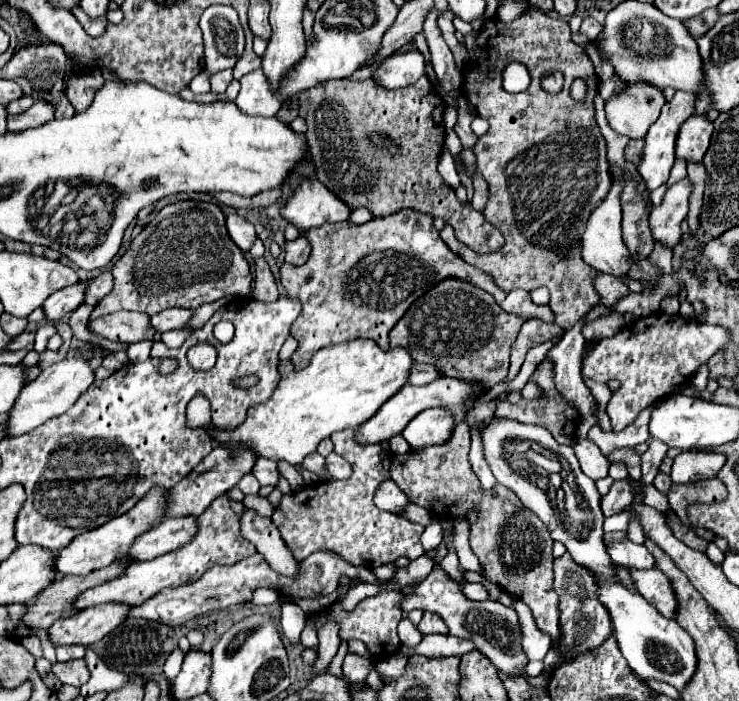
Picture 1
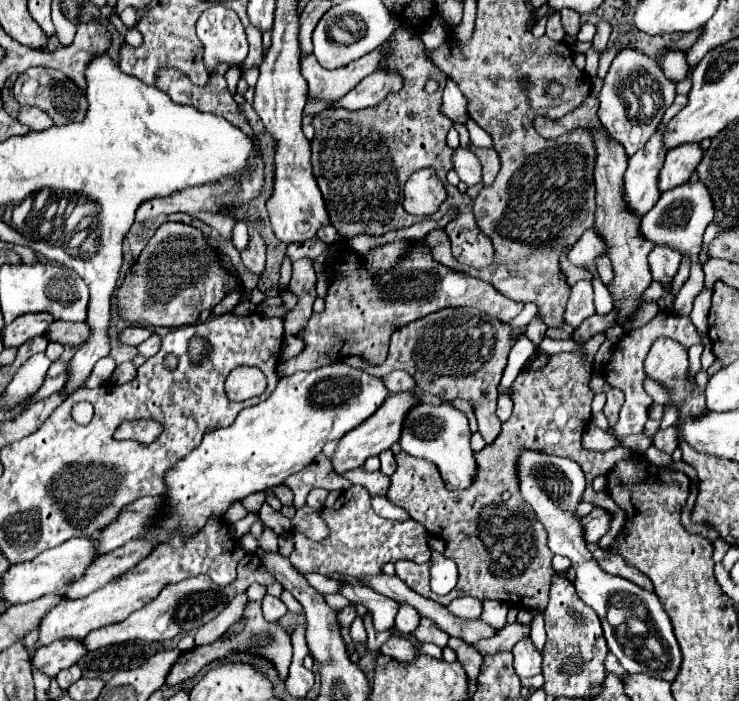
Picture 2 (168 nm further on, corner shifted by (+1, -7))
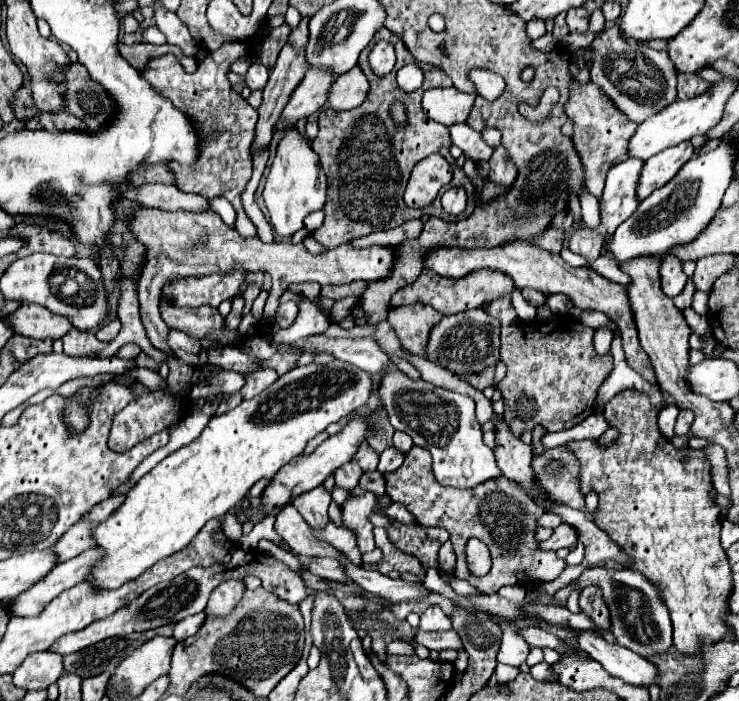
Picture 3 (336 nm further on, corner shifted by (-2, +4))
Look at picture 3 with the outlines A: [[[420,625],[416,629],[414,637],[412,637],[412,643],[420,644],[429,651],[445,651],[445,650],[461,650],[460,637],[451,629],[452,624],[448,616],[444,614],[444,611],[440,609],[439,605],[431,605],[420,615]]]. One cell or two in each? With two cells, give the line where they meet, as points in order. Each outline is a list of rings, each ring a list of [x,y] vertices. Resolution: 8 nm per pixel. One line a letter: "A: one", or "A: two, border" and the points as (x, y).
A: two, border (418, 629), (427, 631), (450, 629)

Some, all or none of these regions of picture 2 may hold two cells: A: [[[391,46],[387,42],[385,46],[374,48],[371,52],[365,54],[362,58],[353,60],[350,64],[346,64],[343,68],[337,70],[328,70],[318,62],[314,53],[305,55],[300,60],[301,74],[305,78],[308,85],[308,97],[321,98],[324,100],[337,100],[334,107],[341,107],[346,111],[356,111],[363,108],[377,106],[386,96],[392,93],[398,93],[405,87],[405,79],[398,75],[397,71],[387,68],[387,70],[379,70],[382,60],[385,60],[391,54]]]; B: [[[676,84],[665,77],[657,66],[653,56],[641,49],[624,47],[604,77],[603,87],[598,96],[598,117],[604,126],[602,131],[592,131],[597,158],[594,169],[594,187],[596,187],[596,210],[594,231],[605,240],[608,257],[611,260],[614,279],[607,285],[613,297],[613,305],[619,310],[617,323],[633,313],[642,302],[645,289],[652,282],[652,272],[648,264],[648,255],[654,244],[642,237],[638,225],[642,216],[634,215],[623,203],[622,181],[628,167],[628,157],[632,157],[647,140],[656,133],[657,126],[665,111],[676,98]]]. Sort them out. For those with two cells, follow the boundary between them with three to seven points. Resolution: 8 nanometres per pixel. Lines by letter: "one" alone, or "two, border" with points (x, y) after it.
A: two, border (377, 68), (361, 79), (338, 101)
B: two, border (603, 130), (624, 149), (628, 156)

